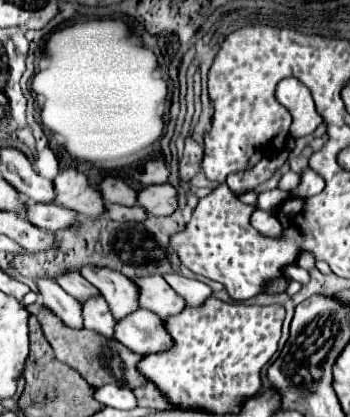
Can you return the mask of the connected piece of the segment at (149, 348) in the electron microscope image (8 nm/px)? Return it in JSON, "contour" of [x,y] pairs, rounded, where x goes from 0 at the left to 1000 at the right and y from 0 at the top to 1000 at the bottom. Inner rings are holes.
{"contour":[[[389,743],[366,763],[331,777],[331,815],[366,830],[389,849],[440,849],[491,835],[491,806],[480,801],[463,763],[446,763],[429,743]]]}

